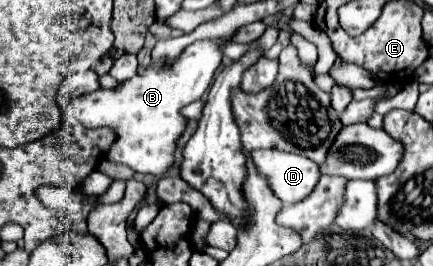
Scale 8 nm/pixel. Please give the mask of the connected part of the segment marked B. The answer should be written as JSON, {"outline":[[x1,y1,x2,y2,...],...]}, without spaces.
{"outline":[[234,34,224,38,198,40,190,44,182,52,182,56,178,56,172,68,152,70,150,66,146,74,130,78,114,90,100,88,96,92,76,98,74,116,78,116,78,120,86,128,98,128,98,126,114,128,116,142,108,152,108,160,126,164,142,174,164,174,166,168,174,162,176,140,184,132,186,124,186,118,180,114,180,108,184,108,194,100,200,100,204,92,208,92,214,80,214,72,222,64,222,46,232,42,232,36]]}

